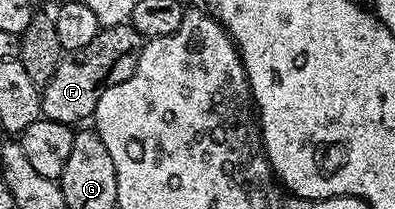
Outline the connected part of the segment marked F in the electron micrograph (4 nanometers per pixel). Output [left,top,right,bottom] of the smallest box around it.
[40,22,145,125]

